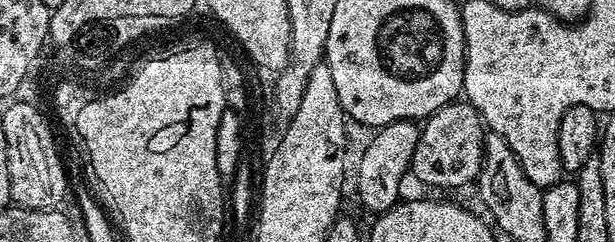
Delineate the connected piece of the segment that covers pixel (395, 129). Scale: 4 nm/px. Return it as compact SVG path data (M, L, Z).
M413 120L392 122L377 129L366 144L358 160L358 200L373 214L381 214L399 203L402 179L410 172L412 154L416 154L416 142L422 133L421 127Z

